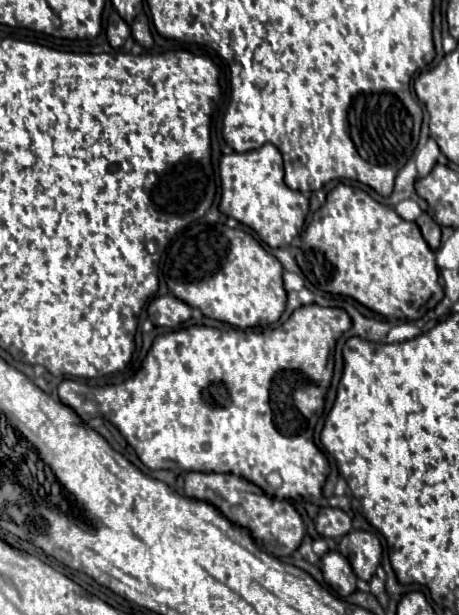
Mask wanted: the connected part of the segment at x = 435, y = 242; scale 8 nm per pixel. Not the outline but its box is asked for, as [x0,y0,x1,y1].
[416,214,440,250]

